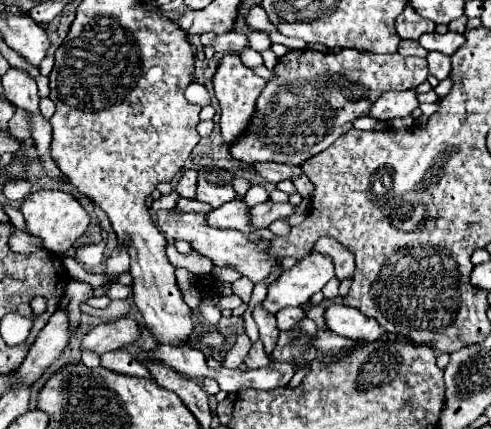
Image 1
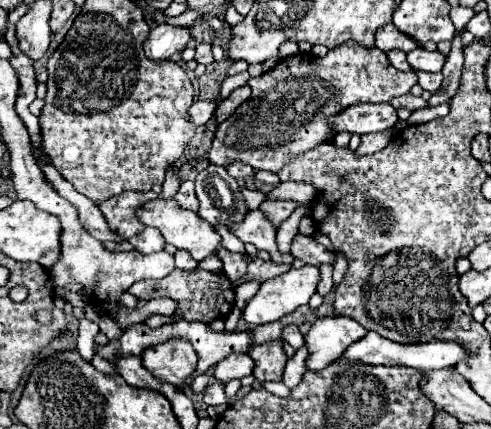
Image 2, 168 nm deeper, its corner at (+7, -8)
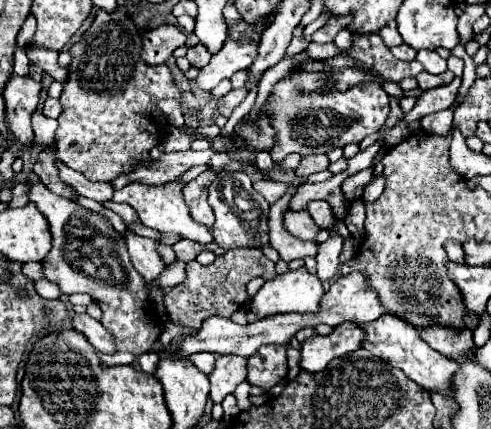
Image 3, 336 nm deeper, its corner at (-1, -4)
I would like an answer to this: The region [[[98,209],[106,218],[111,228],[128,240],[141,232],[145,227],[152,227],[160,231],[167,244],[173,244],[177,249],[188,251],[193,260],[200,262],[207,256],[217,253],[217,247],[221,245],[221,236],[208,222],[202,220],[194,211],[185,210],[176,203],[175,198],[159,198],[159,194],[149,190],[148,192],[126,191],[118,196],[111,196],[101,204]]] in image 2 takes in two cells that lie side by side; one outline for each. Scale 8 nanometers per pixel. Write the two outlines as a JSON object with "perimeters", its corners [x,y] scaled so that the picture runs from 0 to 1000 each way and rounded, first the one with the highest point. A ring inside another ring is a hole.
{"perimeters":[[[[310,443],[301,448],[257,445],[240,457],[218,462],[200,476],[200,487],[226,531],[261,559],[295,531],[277,503],[277,487],[320,459],[324,452]]],[[[320,459],[303,466],[297,476],[277,487],[277,503],[295,529],[310,529],[326,538],[336,566],[352,569],[360,580],[383,585],[399,611],[440,592],[442,576],[450,571],[450,550],[436,529],[411,513],[403,497],[369,485],[358,473],[356,462],[334,464]]]]}

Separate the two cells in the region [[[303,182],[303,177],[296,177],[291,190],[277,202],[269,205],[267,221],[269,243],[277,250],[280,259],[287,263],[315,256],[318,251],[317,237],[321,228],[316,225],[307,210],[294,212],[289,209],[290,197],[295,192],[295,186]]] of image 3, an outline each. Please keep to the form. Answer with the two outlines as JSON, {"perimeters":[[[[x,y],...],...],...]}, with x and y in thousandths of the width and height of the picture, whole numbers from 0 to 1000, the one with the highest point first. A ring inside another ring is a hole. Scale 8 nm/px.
{"perimeters":[[[[603,413],[597,420],[593,443],[587,443],[564,471],[548,478],[544,515],[548,566],[554,578],[564,583],[570,604],[585,613],[593,611],[593,606],[623,604],[627,597],[642,597],[648,585],[648,564],[635,566],[635,562],[603,557],[603,552],[582,538],[578,527],[578,503],[589,487],[591,459],[601,448],[601,434],[613,431],[617,424],[617,413]]],[[[587,487],[578,503],[578,527],[582,538],[603,557],[635,562],[635,566],[648,564],[646,552],[654,531],[644,524],[625,490],[599,494]]]]}

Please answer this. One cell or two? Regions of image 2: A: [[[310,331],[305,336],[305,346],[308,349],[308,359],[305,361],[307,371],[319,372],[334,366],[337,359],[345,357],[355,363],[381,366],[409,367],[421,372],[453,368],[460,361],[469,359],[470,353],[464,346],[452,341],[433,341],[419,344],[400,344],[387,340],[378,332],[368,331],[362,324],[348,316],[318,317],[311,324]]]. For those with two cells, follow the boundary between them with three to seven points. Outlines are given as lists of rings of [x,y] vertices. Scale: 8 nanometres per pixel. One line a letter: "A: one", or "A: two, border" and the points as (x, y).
A: two, border (369, 331), (360, 339), (357, 339), (343, 353), (343, 356)

